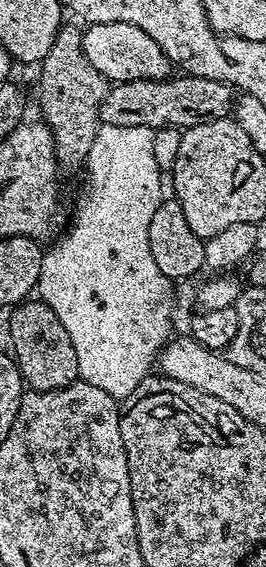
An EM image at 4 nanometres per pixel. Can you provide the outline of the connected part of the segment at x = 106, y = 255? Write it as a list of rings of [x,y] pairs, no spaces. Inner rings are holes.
[[[99,125],[84,167],[84,173],[87,174],[86,195],[83,196],[82,203],[78,206],[78,215],[75,218],[73,215],[72,225],[69,227],[69,230],[71,229],[70,235],[68,235],[68,230],[65,236],[59,237],[53,243],[55,246],[51,250],[47,249],[43,253],[36,287],[37,297],[46,302],[48,308],[52,308],[52,312],[56,312],[60,324],[64,324],[64,332],[68,332],[68,336],[72,336],[72,348],[76,348],[79,379],[88,384],[96,384],[96,388],[104,388],[104,392],[108,392],[108,396],[112,396],[116,400],[124,400],[132,392],[136,392],[138,385],[148,377],[151,373],[150,365],[153,362],[155,365],[156,359],[162,353],[162,347],[171,341],[170,329],[174,326],[173,320],[170,319],[170,286],[172,286],[172,282],[171,279],[164,276],[164,272],[160,272],[160,268],[156,268],[156,260],[152,260],[152,252],[148,248],[148,224],[152,224],[152,216],[156,213],[156,208],[164,201],[164,193],[162,194],[164,171],[156,164],[156,156],[152,152],[153,139],[154,130],[148,127]]]

